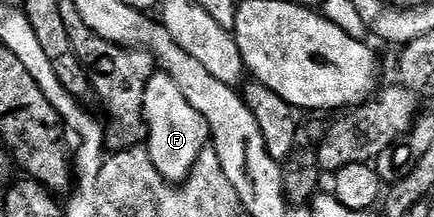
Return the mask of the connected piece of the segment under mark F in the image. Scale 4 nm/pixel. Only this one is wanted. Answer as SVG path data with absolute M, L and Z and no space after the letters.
M164 72L154 73L153 79L147 84L145 93L145 124L147 127L147 149L151 156L151 164L170 184L181 184L192 172L196 158L210 145L207 120L187 104L183 92L179 92L179 84L171 80Z

